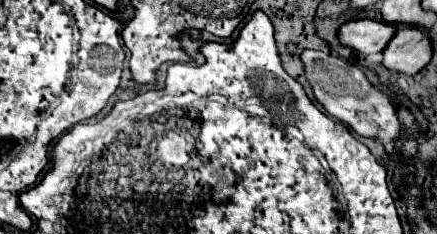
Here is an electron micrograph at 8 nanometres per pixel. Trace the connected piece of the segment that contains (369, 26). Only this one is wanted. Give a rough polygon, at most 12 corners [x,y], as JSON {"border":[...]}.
{"border":[[349,20],[339,28],[343,46],[379,54],[393,38],[387,22]]}

